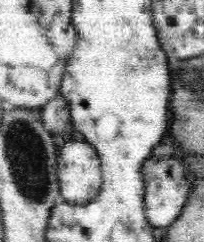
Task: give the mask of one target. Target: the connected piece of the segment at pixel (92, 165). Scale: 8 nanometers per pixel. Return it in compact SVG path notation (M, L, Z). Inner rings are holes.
M68 140L57 159L60 199L85 204L101 191L101 158L89 142Z

